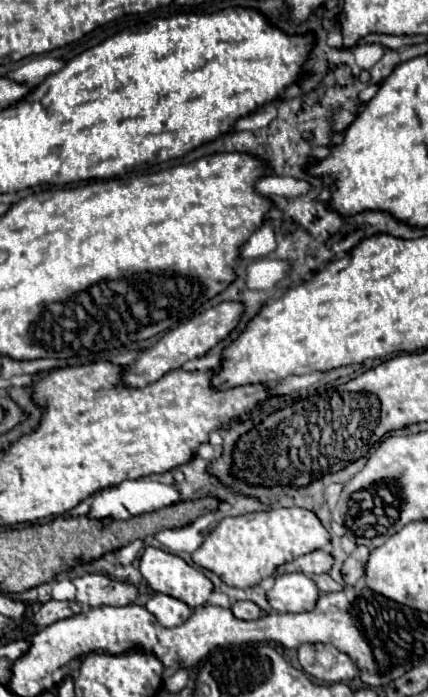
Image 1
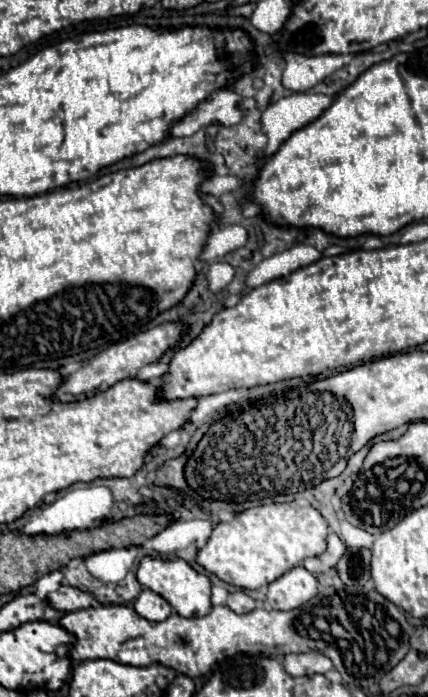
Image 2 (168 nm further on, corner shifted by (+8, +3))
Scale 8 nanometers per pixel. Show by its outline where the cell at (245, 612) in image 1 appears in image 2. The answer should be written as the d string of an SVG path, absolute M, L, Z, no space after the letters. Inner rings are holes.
M242 590L230 594L226 604L228 604L234 612L238 612L238 614L246 614L246 612L252 612L252 610L256 608L256 600L252 600L252 598L250 598L246 592L242 592Z

